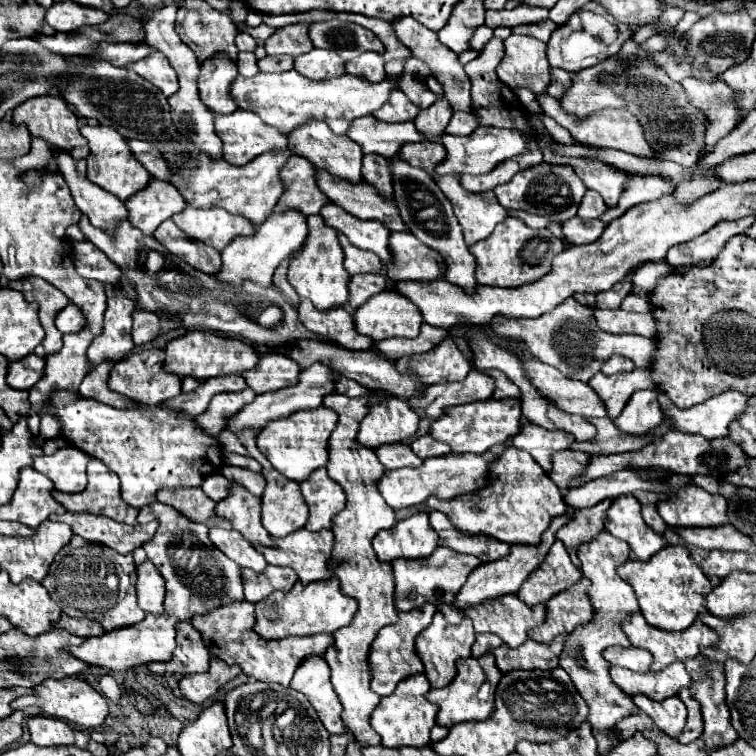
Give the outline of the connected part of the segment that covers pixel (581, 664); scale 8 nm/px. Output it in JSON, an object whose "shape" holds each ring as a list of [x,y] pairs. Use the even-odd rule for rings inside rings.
{"shape":[[[601,533],[595,541],[583,543],[577,551],[577,557],[581,561],[581,573],[591,581],[591,587],[587,595],[591,595],[591,603],[595,607],[595,619],[579,631],[573,631],[563,647],[563,655],[559,657],[559,665],[569,673],[571,681],[575,683],[577,691],[589,705],[589,723],[593,727],[593,735],[599,745],[599,753],[611,751],[619,743],[619,739],[613,737],[615,723],[623,717],[635,711],[633,699],[623,693],[609,677],[609,663],[603,659],[603,651],[611,645],[631,647],[625,631],[621,629],[621,623],[637,613],[639,605],[635,603],[635,593],[631,591],[631,585],[627,585],[619,575],[617,567],[623,565],[630,558],[631,549],[625,541],[615,539],[609,533]],[[625,553],[625,555],[623,555]]]}

